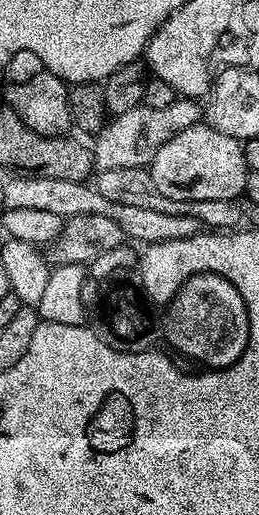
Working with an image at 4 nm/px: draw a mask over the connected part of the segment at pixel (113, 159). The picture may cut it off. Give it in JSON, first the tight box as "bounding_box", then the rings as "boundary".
{"bounding_box":[90,97,202,172],"boundary":[[[178,97],[166,109],[150,109],[138,106],[130,109],[130,113],[122,113],[109,118],[101,131],[95,132],[96,144],[91,144],[90,150],[97,172],[106,169],[134,169],[135,167],[148,167],[152,158],[182,129],[190,129],[201,122],[202,107],[195,98]]]}

